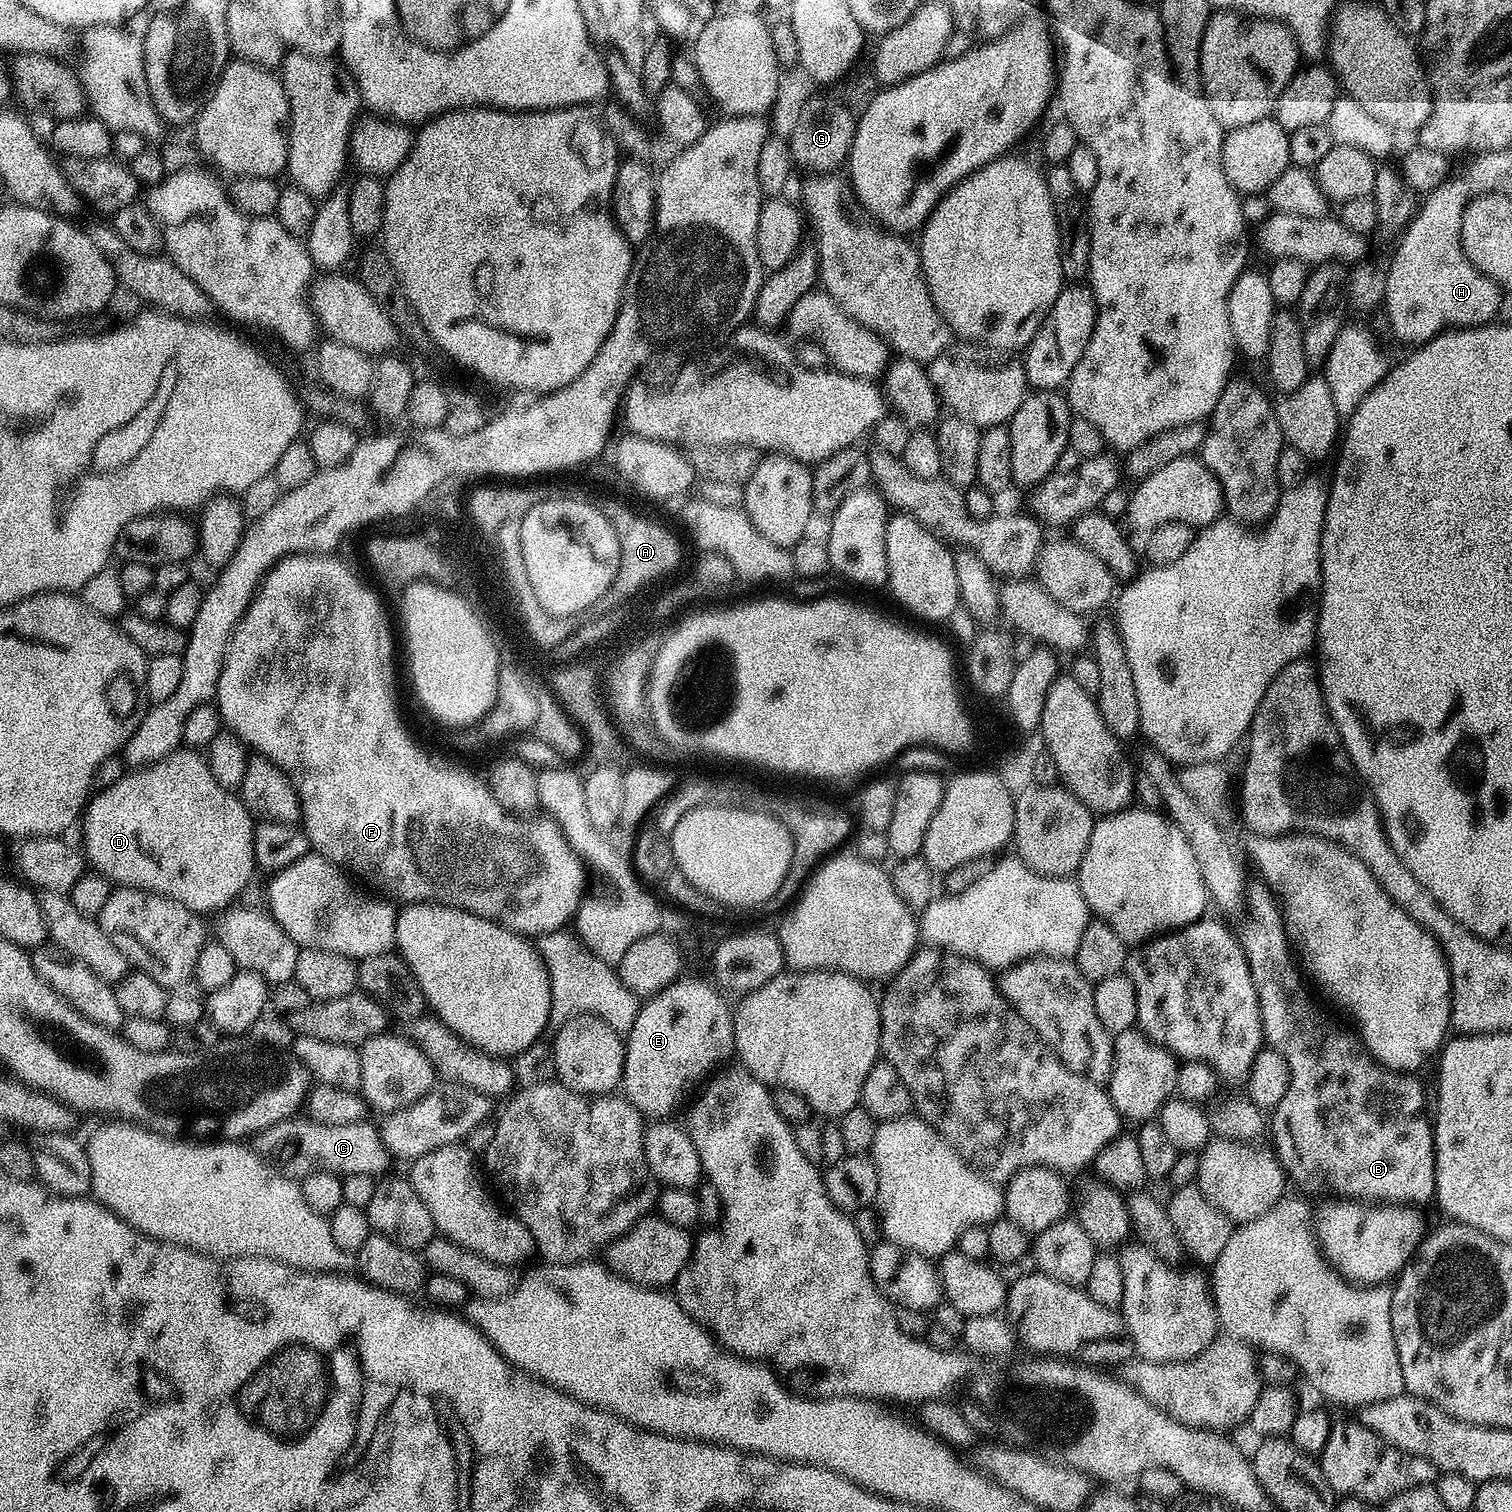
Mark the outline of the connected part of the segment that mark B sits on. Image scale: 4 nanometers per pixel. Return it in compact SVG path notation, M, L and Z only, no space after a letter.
M1263 882L1249 883L1246 888L1246 912L1252 919L1252 925L1248 932L1240 932L1238 939L1242 950L1246 954L1246 962L1250 966L1250 978L1254 978L1254 990L1258 994L1258 1006L1262 1018L1262 1030L1267 1047L1278 1050L1282 1058L1286 1058L1286 1066L1290 1066L1290 1090L1286 1090L1286 1098L1278 1102L1270 1116L1271 1143L1280 1164L1284 1167L1287 1179L1297 1184L1299 1191L1304 1194L1313 1192L1320 1198L1347 1198L1361 1202L1387 1202L1389 1204L1406 1204L1409 1206L1424 1206L1427 1200L1431 1201L1436 1195L1436 1138L1434 1135L1434 1124L1430 1119L1430 1112L1424 1109L1424 1088L1416 1081L1415 1075L1406 1072L1395 1072L1376 1063L1368 1049L1364 1047L1364 1041L1360 1039L1355 1031L1347 1032L1340 1024L1335 1024L1318 1005L1312 1001L1308 988L1304 985L1305 977L1294 959L1294 949L1289 941L1288 932L1284 929L1284 918L1282 909L1273 896L1268 885Z

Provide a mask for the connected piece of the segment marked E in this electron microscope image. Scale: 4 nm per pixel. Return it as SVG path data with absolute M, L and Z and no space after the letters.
M687 976L666 986L655 996L645 999L641 1003L633 1028L626 1035L622 1092L645 1118L671 1117L671 1112L683 1102L684 1095L696 1083L699 1085L713 1069L723 1065L727 1061L724 1059L728 1055L731 1057L736 1047L732 1021L734 1012L730 1004L728 1008L727 1002L719 996L721 993L711 983L708 985L704 980L695 980L694 977Z

